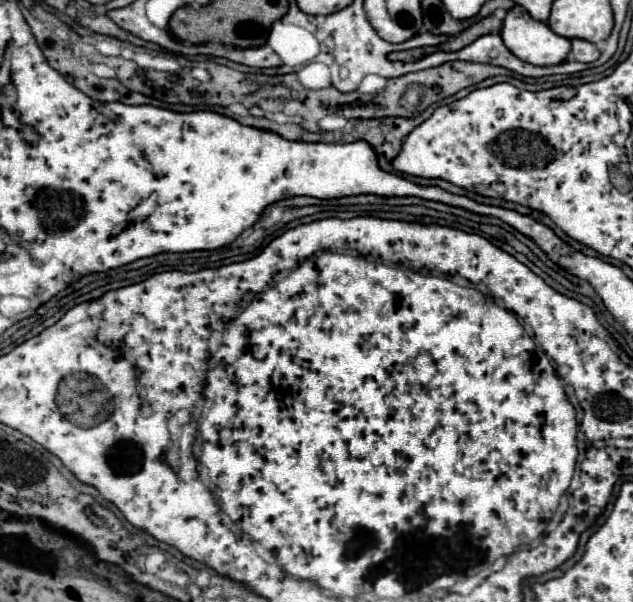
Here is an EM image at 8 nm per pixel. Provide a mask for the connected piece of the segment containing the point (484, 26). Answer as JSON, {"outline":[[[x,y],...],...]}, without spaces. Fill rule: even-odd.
{"outline":[[[496,16],[482,18],[480,22],[476,22],[474,26],[470,26],[468,30],[462,32],[462,46],[468,46],[470,42],[474,42],[476,38],[480,38],[484,34],[496,34],[496,32],[500,32],[500,28],[502,28],[502,22]]]}

